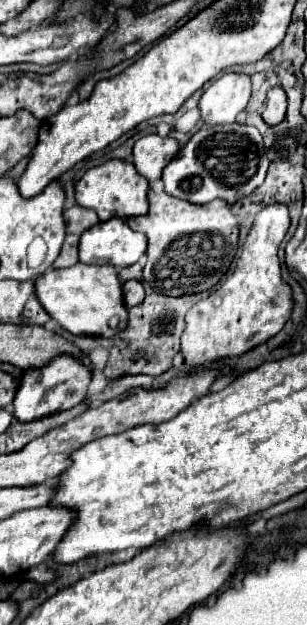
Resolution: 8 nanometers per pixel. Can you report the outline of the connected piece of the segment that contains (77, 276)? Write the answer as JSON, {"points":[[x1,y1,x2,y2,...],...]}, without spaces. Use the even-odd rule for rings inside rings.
{"points":[[77,263,67,269,49,269,35,279,35,289,45,311,71,335,113,337,127,327,127,307,117,269,111,265]]}

